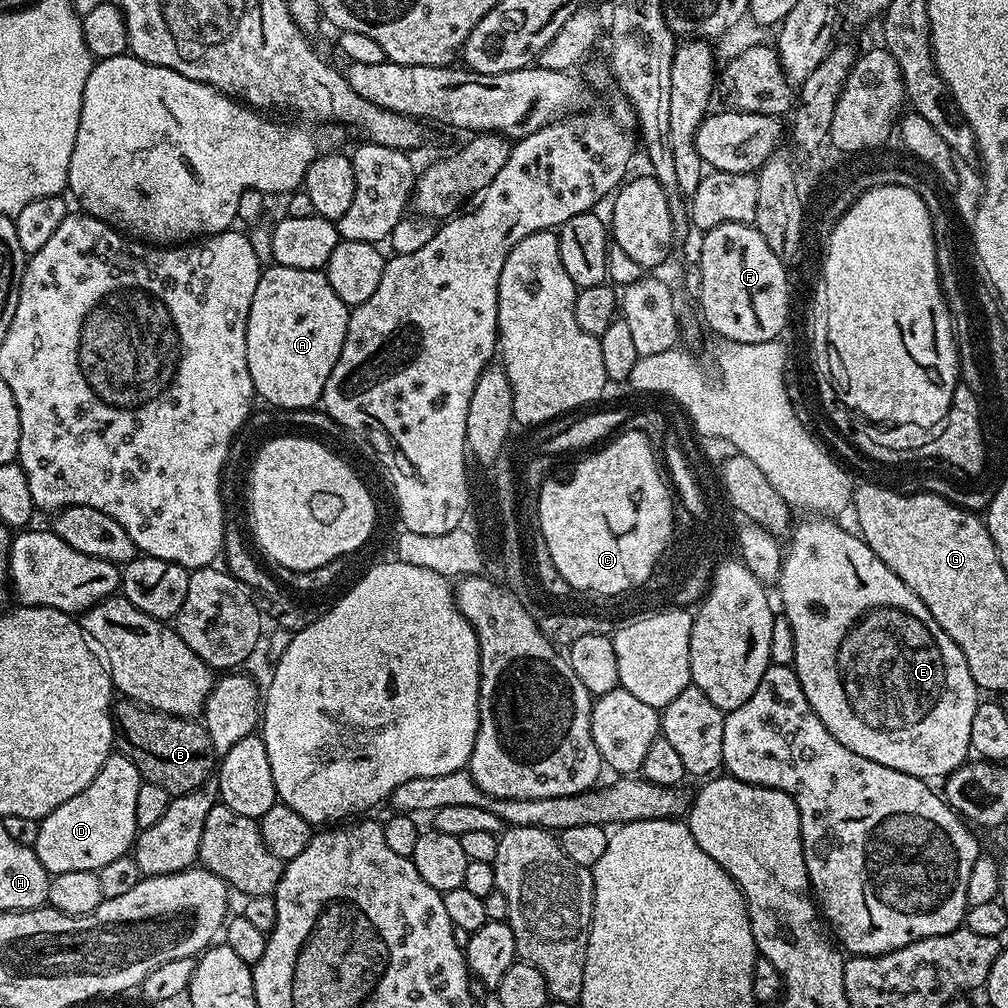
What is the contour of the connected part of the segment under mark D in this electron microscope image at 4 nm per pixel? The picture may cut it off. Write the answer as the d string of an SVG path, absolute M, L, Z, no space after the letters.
M122 754L108 756L94 782L82 794L74 794L70 802L62 802L58 810L40 821L35 849L44 869L50 874L66 874L70 870L99 872L102 866L114 862L114 858L129 855L138 835L134 805L141 783L130 758Z

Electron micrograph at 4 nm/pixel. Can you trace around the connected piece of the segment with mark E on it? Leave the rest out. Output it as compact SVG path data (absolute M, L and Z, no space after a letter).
M832 518L804 519L808 520L791 529L778 589L782 614L794 630L792 664L806 702L822 726L854 754L911 776L946 778L969 759L970 722L978 703L978 689L962 650L934 622L922 598L855 531L847 532Z

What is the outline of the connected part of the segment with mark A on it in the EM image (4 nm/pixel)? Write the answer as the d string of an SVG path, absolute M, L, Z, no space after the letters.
M278 263L268 267L258 278L246 326L252 386L255 395L272 408L315 408L323 401L326 378L342 354L350 308L334 294L323 271L294 270L294 266Z

